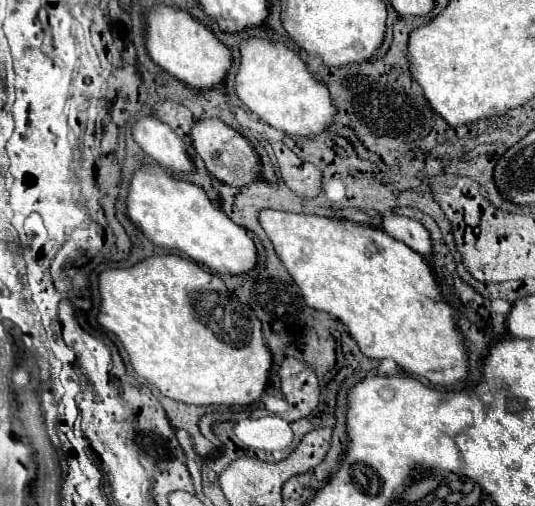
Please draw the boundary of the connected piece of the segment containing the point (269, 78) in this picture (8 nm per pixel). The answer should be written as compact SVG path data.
M245 37L239 45L241 65L235 77L235 95L259 119L289 135L315 135L333 121L333 103L325 85L321 85L299 59L279 41Z

